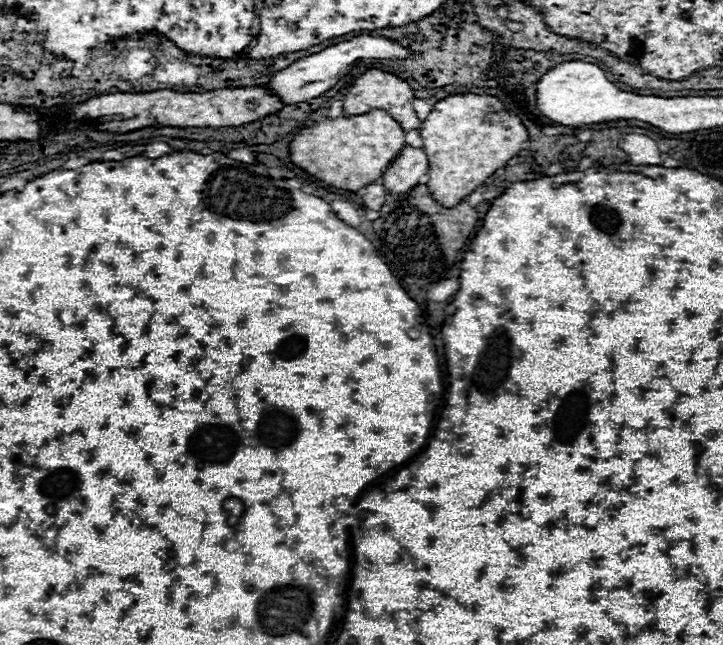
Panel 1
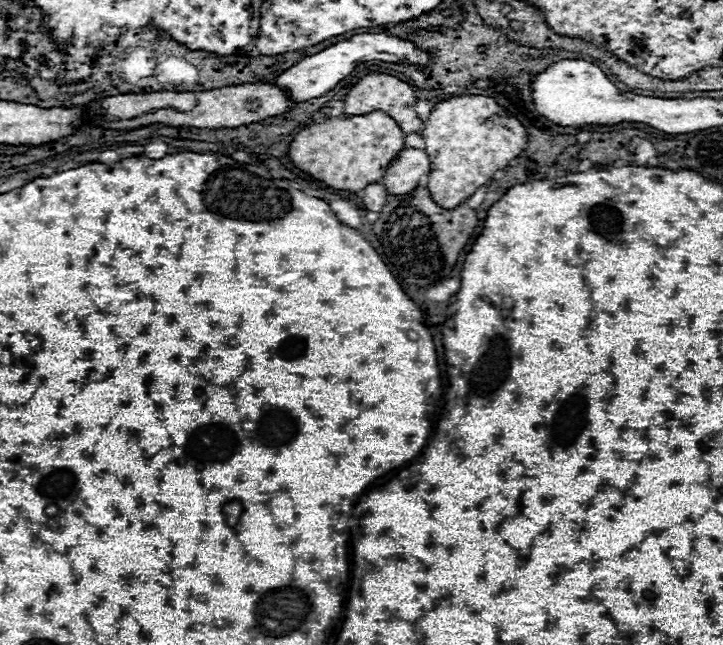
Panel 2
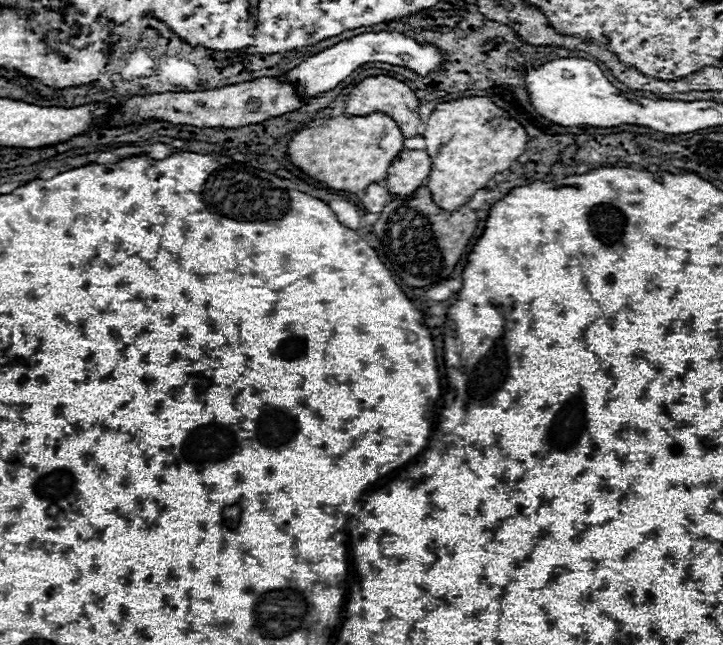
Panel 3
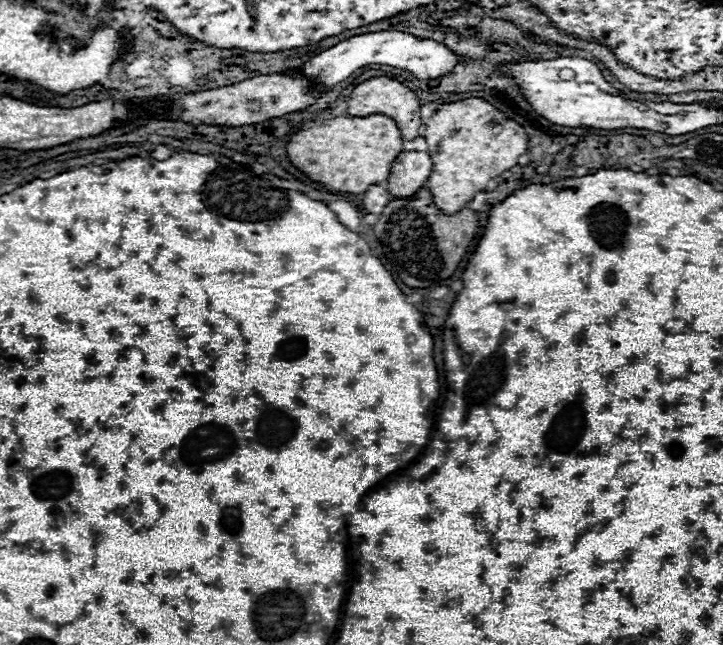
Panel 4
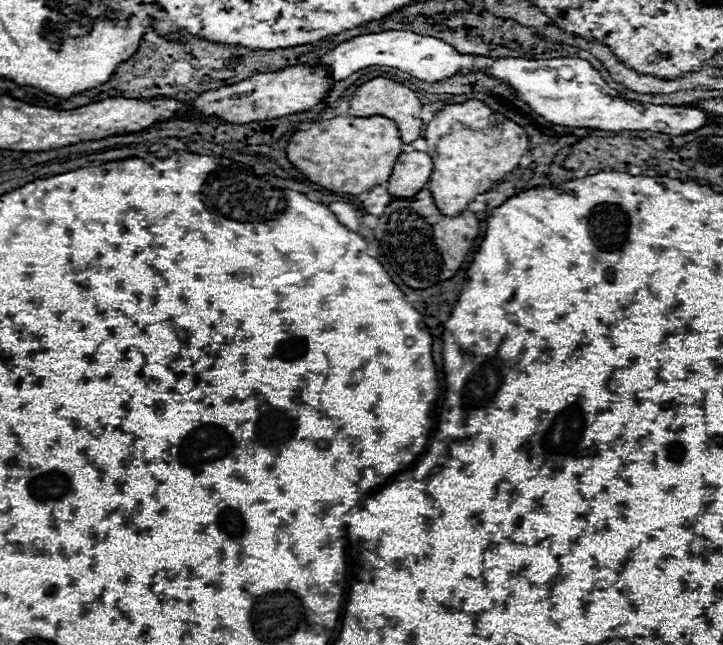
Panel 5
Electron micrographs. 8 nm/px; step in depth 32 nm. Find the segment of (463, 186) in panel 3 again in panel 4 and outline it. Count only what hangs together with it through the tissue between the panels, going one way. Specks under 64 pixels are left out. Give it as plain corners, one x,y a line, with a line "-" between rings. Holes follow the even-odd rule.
484,98
440,104
426,124
424,138
434,164
426,188
430,190
436,206
446,214
462,210
474,198
472,192
486,190
488,182
518,164
518,158
528,148
524,128

